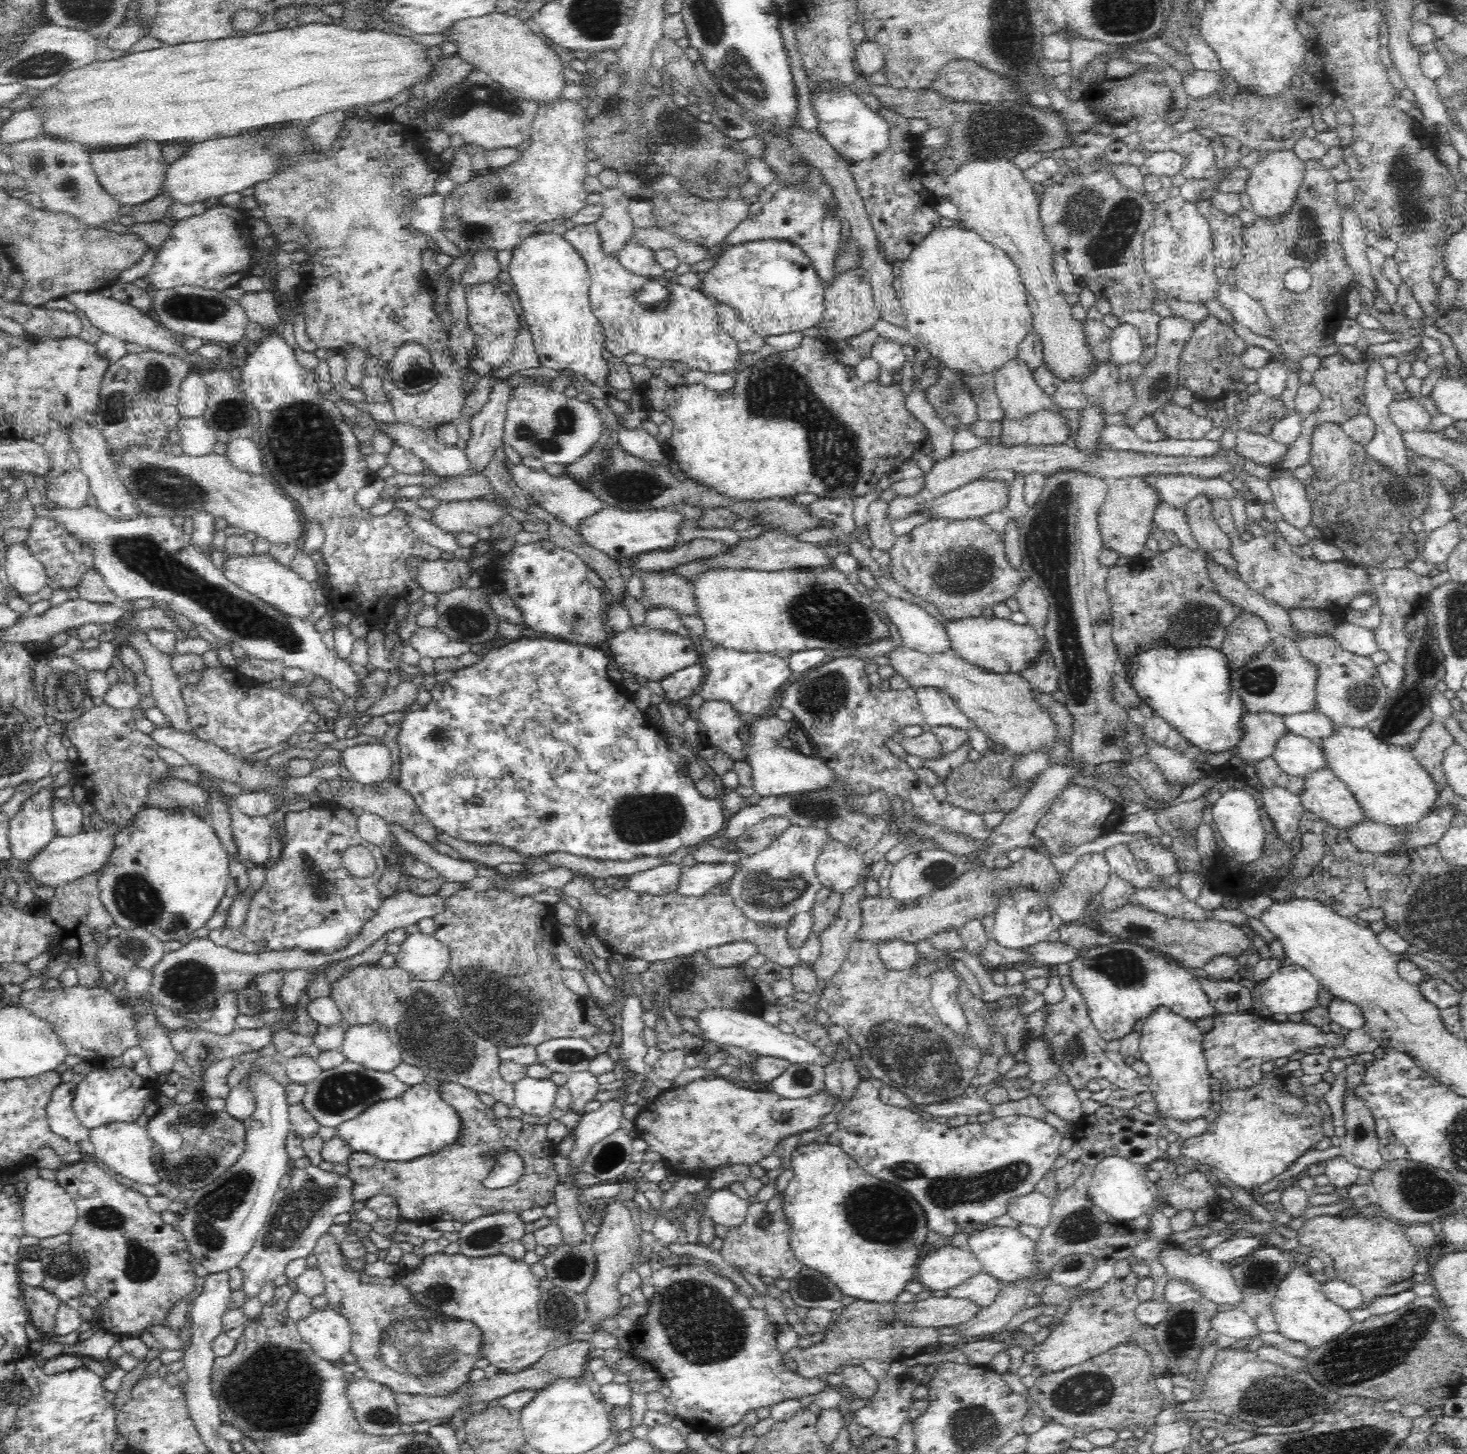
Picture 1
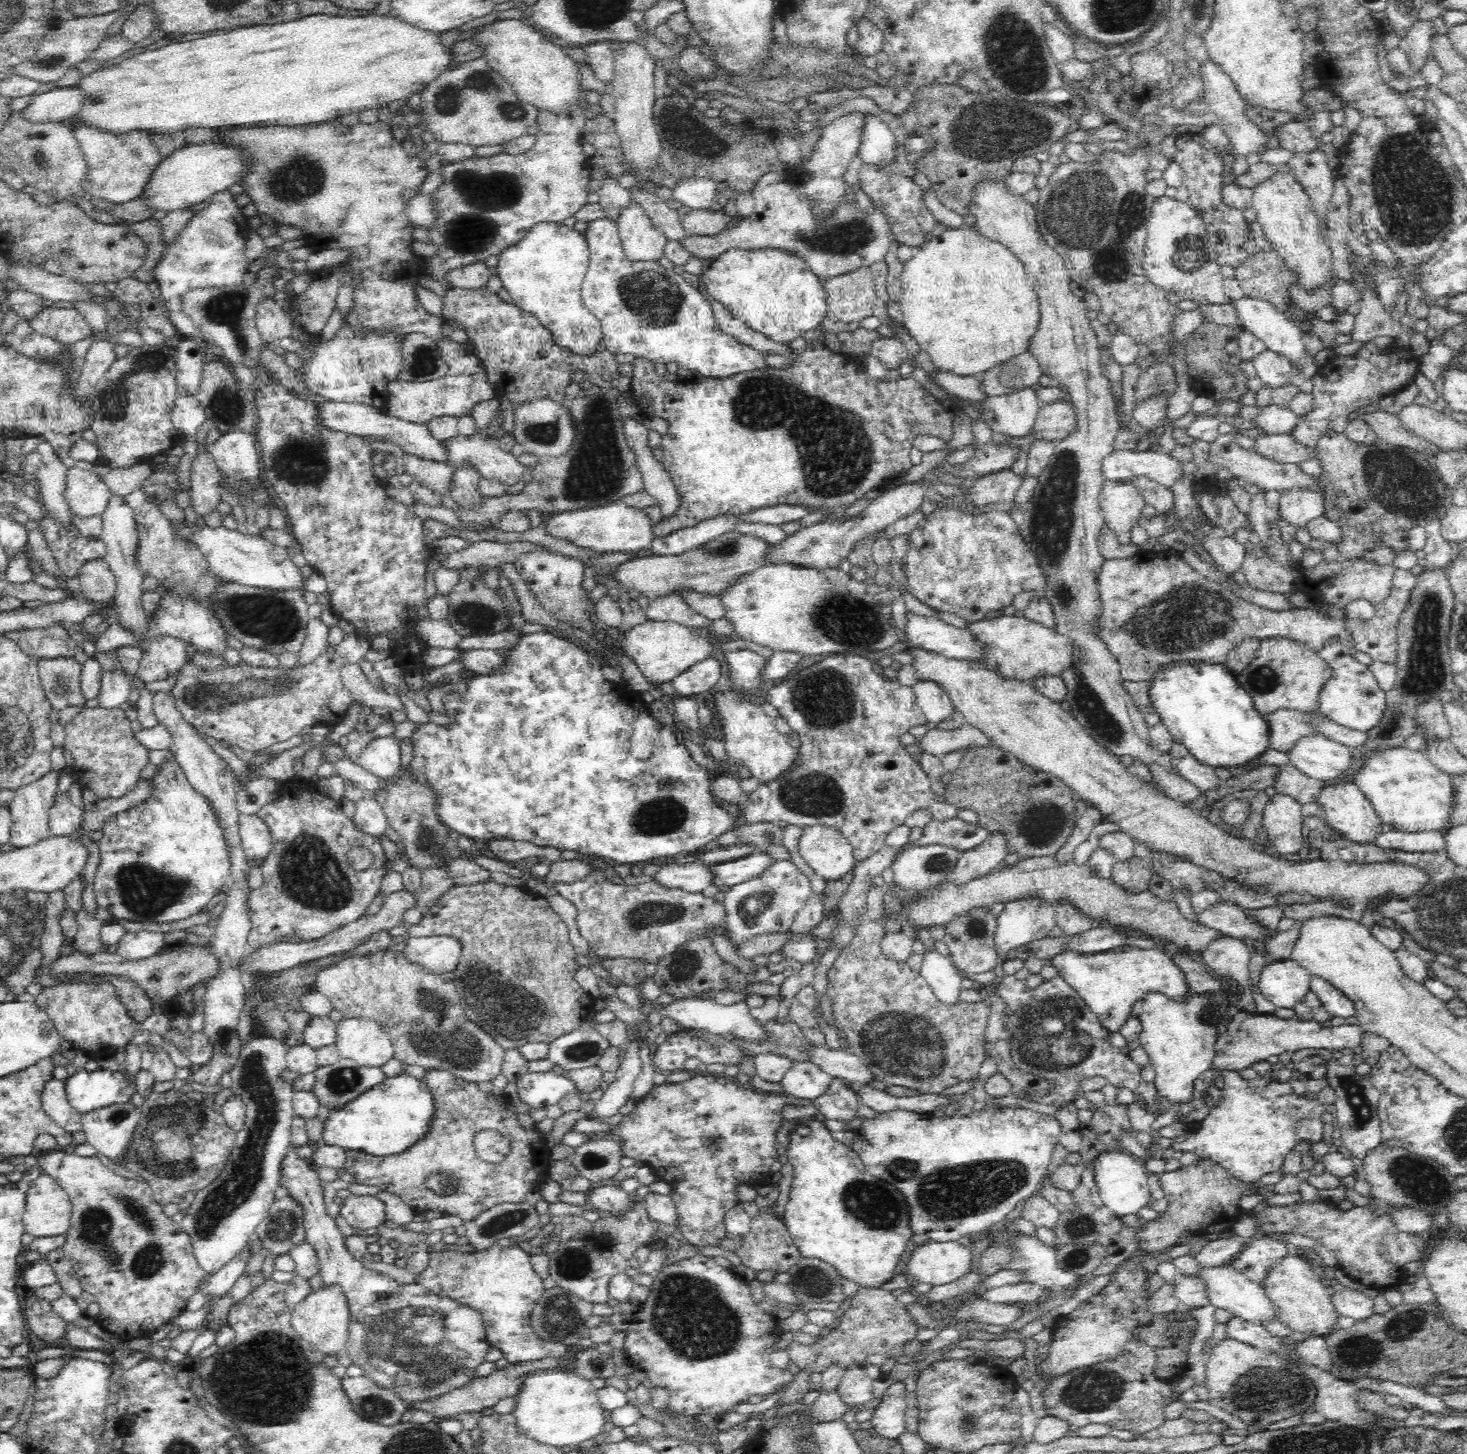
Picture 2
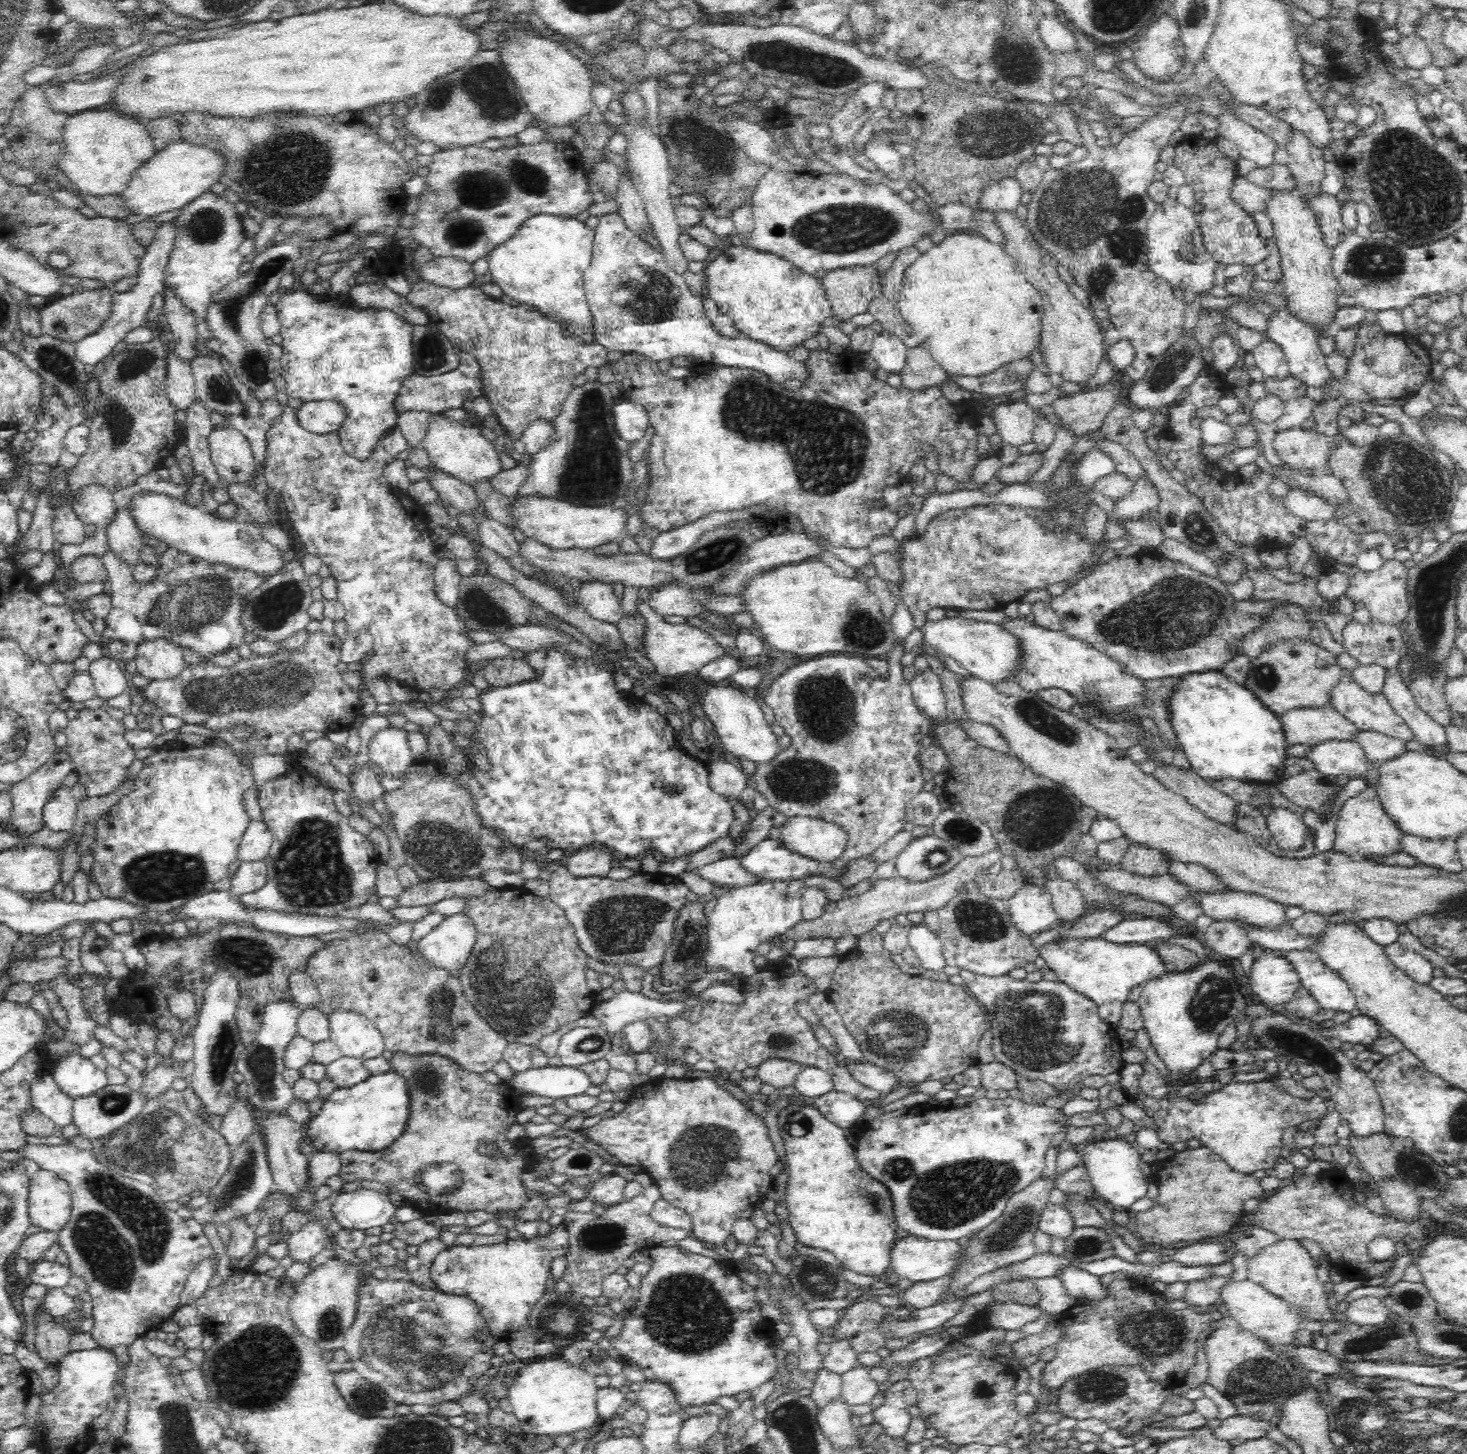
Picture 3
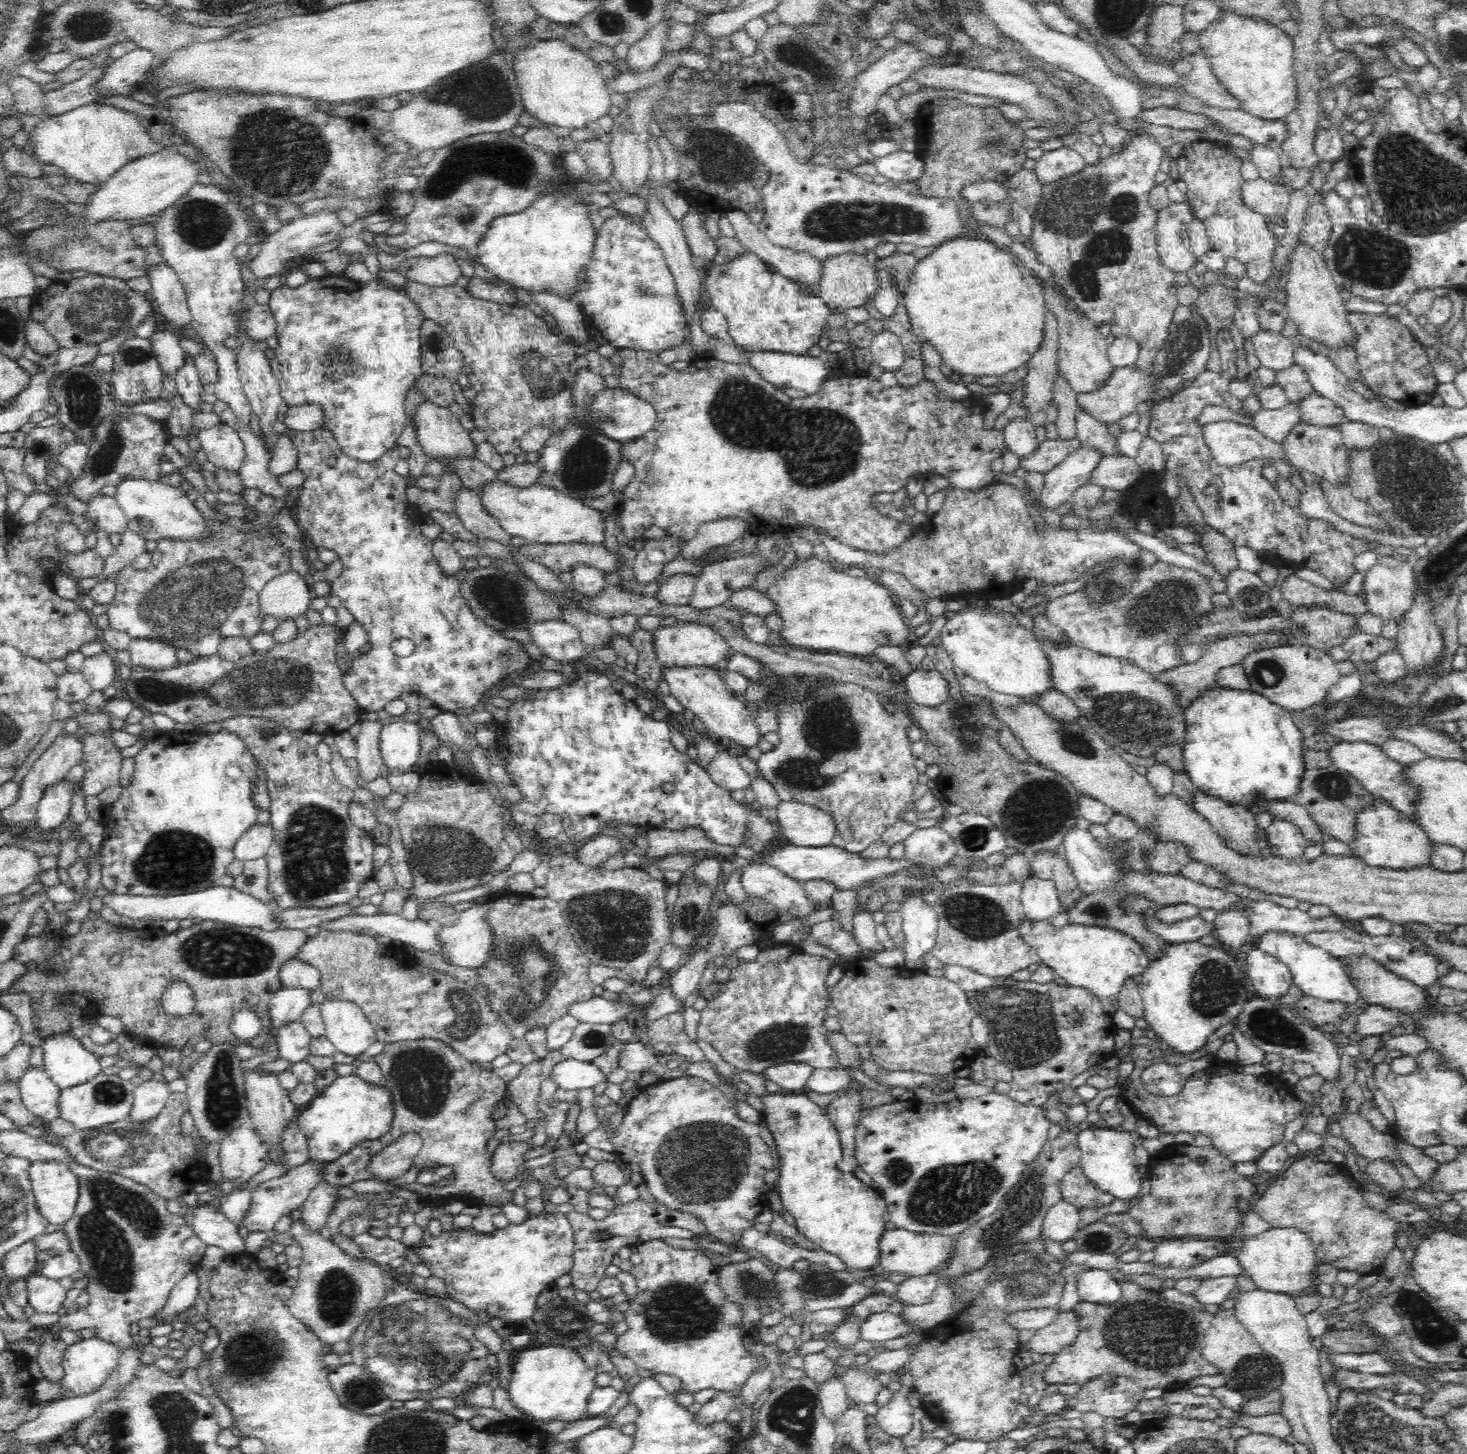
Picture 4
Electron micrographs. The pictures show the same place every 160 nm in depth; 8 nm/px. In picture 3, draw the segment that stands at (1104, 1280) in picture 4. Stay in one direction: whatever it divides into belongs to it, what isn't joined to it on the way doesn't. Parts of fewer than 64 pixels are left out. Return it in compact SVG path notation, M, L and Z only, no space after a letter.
M1072 1265L1058 1267L1053 1277L1062 1283L1070 1296L1079 1301L1098 1300L1107 1293L1106 1287L1100 1282L1100 1277Z

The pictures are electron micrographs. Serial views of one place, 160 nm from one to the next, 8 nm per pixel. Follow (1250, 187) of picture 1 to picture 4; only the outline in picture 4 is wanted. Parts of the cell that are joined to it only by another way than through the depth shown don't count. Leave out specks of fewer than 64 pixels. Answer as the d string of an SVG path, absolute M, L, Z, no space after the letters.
M1298 238L1289 254L1288 267L1284 313L1296 324L1299 334L1323 344L1327 349L1348 343L1354 344L1355 333L1348 322L1344 302L1338 295L1340 286L1326 267L1323 252L1315 250L1310 244L1300 242Z

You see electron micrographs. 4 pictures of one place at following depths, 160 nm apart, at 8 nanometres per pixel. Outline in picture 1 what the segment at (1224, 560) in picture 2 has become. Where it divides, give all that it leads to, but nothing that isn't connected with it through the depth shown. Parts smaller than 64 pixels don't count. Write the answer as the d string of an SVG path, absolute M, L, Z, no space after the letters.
M1195 496L1183 510L1191 535L1200 547L1208 551L1228 551L1230 536L1228 536L1214 520L1212 504L1206 496Z

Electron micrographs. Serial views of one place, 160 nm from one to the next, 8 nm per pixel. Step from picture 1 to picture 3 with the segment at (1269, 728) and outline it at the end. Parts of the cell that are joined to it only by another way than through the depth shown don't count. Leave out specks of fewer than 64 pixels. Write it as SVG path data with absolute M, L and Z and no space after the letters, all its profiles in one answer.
M1334 707L1295 708L1278 715L1284 743L1286 746L1296 744L1314 745L1326 740L1350 740L1358 729L1344 716L1338 714Z

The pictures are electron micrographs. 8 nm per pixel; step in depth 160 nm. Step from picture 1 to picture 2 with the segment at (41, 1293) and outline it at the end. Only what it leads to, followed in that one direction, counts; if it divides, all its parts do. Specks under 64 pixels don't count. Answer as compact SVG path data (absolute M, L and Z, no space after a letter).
M32 1291L24 1304L25 1324L27 1328L48 1344L56 1344L65 1333L67 1322L62 1320L52 1308L52 1301L36 1296Z

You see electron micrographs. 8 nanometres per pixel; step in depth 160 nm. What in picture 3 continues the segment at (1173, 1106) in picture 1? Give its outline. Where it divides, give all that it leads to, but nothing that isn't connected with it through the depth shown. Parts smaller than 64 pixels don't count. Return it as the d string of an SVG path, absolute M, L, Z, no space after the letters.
M1205 959L1192 972L1166 972L1158 980L1143 985L1137 1005L1143 1016L1143 1027L1150 1038L1156 1056L1168 1068L1164 1085L1174 1094L1182 1082L1189 1083L1190 1072L1208 1060L1218 1049L1218 1038L1244 1008L1244 996L1228 966Z

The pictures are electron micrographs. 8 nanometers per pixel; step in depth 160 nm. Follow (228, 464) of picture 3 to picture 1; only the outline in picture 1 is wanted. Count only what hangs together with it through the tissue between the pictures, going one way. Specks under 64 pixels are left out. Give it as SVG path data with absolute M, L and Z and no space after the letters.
M236 438L228 442L225 454L240 470L255 475L266 473L262 451L252 439Z

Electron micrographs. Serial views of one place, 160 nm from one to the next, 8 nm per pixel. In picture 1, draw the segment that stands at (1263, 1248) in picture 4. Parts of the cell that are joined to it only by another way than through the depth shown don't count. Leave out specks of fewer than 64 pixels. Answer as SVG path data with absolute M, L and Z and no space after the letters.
M1300 1262L1280 1282L1272 1302L1272 1312L1277 1322L1277 1330L1283 1336L1294 1342L1301 1342L1312 1349L1326 1342L1336 1341L1341 1334L1355 1324L1354 1319L1350 1317L1350 1311L1328 1300L1321 1291L1319 1277L1307 1273Z

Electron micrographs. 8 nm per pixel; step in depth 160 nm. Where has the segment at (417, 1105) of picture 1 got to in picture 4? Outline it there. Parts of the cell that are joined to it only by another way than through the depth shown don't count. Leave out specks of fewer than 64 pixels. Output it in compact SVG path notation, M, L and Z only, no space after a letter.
M356 1074L338 1077L322 1094L309 1105L309 1108L298 1113L296 1124L306 1136L309 1157L314 1160L333 1161L356 1146L367 1141L376 1141L390 1133L395 1118L395 1103L393 1092L384 1084L371 1084L359 1078Z

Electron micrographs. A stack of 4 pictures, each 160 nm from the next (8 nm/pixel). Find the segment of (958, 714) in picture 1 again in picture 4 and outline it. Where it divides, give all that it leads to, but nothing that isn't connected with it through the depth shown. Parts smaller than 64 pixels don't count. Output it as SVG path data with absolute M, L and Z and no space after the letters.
M914 670L900 680L909 698L925 708L937 708L949 698L947 680L936 670Z

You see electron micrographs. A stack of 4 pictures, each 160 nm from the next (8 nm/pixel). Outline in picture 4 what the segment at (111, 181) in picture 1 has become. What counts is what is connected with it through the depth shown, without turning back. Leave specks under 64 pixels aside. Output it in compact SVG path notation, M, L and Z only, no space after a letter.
M95 102L80 106L77 110L52 116L40 127L36 126L30 135L30 140L35 144L34 155L42 164L54 164L62 168L70 179L82 185L102 186L109 182L124 166L138 161L140 157L146 157L160 152L164 147L150 137L149 132L141 124L138 116L109 106L108 104Z

